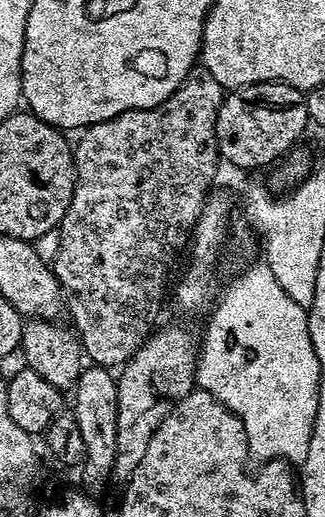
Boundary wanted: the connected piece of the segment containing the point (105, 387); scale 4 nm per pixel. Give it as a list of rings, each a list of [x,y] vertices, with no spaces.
[[[98,366],[84,367],[79,376],[79,383],[73,389],[75,407],[73,413],[77,420],[78,429],[85,441],[87,457],[81,465],[83,472],[82,491],[92,498],[99,498],[103,487],[112,483],[117,458],[117,390],[118,379],[112,369]]]

